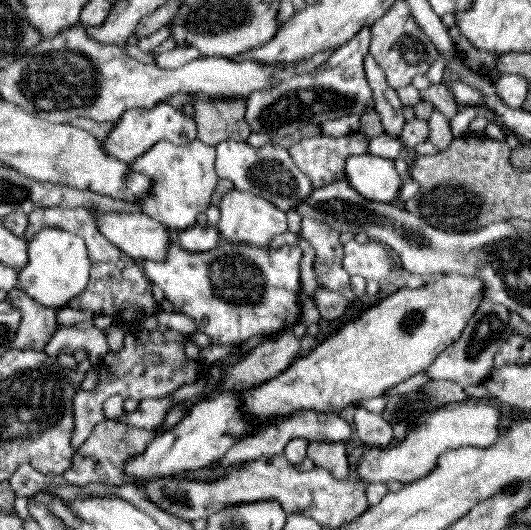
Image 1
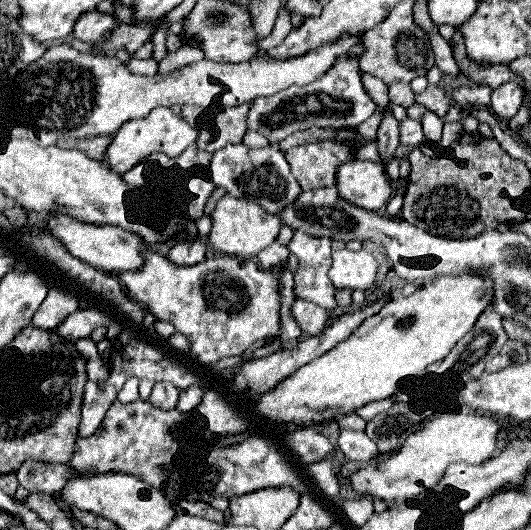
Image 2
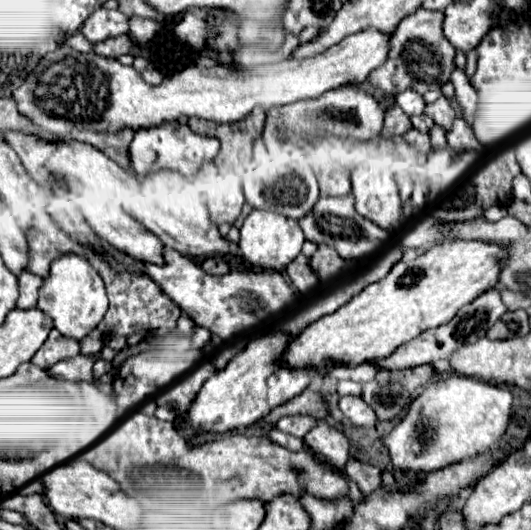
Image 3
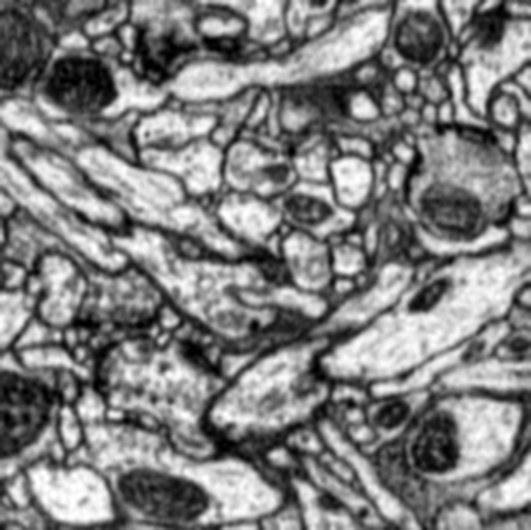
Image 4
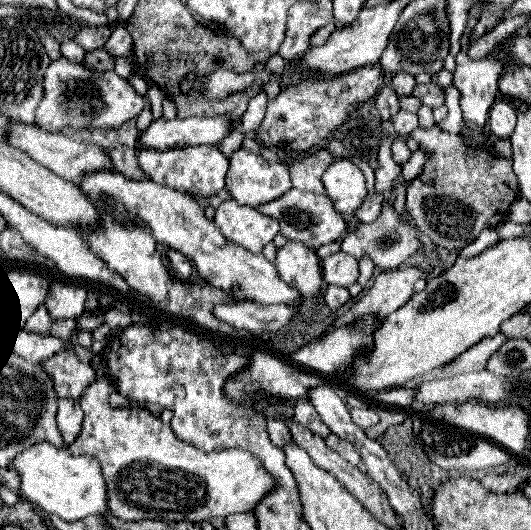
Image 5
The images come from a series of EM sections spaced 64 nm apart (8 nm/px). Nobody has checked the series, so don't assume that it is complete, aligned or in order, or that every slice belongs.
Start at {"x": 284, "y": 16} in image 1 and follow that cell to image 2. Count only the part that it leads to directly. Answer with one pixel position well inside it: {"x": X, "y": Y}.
{"x": 283, "y": 27}

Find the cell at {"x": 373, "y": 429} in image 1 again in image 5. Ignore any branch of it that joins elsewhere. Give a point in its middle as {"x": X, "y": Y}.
{"x": 363, "y": 419}

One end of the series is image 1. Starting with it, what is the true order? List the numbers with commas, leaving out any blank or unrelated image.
1, 2, 3, 4, 5

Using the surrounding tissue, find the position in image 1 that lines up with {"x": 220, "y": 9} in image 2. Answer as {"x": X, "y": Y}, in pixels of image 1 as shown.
{"x": 222, "y": 6}

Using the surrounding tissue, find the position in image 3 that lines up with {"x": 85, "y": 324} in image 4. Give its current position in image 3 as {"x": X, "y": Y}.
{"x": 104, "y": 341}

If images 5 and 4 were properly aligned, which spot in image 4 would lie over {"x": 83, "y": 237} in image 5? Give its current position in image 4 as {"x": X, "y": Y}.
{"x": 89, "y": 217}

